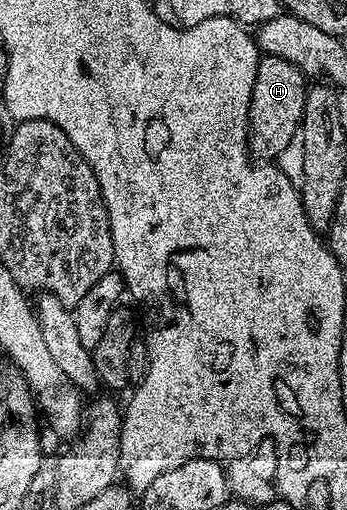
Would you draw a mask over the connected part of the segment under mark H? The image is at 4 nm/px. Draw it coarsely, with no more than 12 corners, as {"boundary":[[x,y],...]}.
{"boundary":[[283,58],[257,62],[249,155],[276,161],[298,139],[307,77]]}

